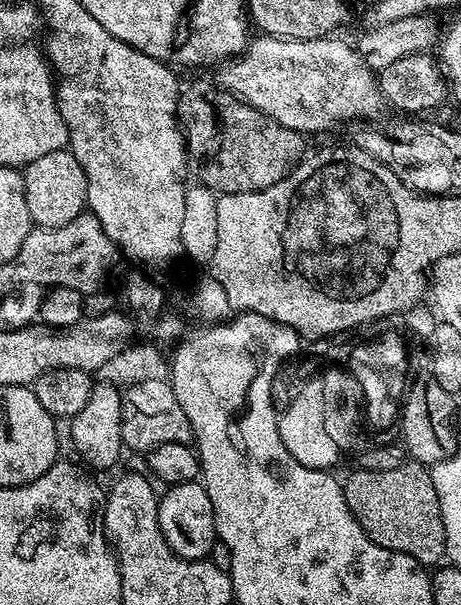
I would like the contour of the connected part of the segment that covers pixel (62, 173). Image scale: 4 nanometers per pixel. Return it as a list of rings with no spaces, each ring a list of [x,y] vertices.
[[[69,148],[40,155],[40,159],[25,165],[22,182],[28,215],[35,226],[44,229],[64,227],[64,223],[68,223],[87,208],[84,167],[80,167],[76,155]]]

